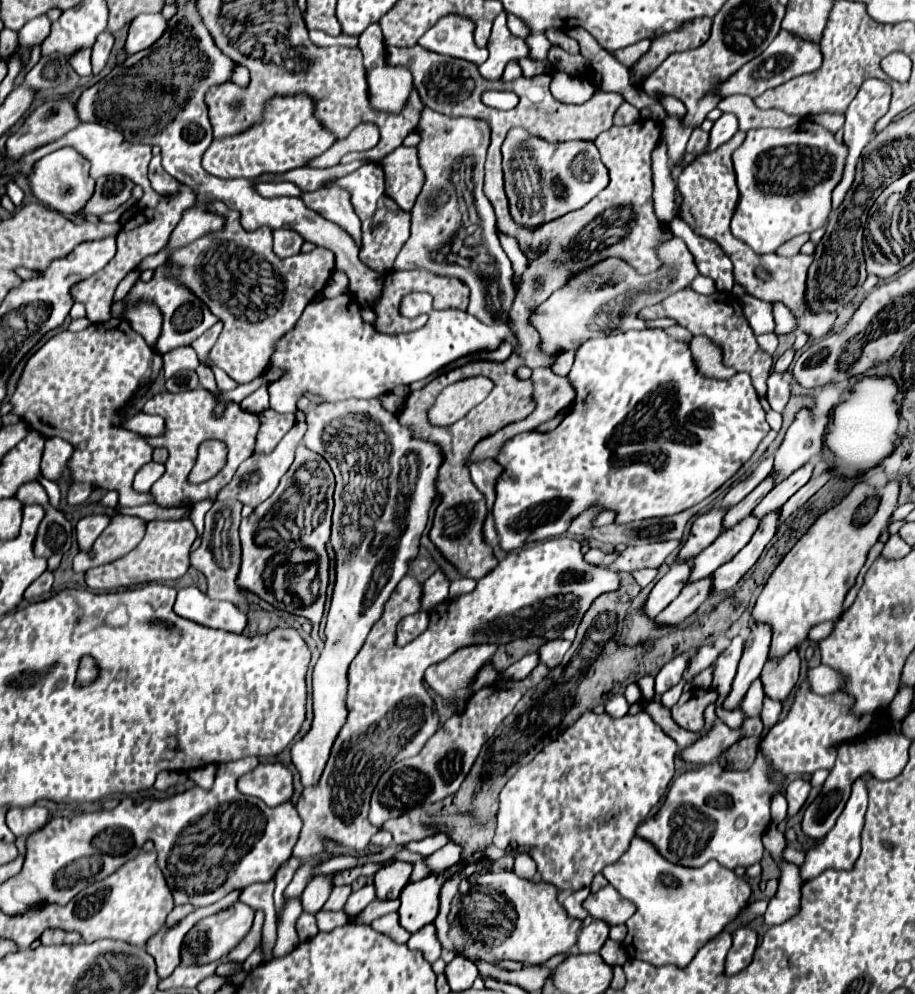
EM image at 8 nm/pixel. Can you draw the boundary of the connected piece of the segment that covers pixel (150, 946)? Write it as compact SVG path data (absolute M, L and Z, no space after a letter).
M233 890L229 892L221 902L211 904L207 908L199 908L197 912L189 914L187 918L183 918L179 924L175 924L173 928L163 928L159 934L155 934L155 938L151 938L151 942L147 942L147 952L155 958L157 962L157 974L159 978L167 978L173 974L173 970L179 966L179 950L181 950L181 942L183 936L193 928L193 924L205 916L211 916L223 908L233 906L235 902L239 902L241 890Z

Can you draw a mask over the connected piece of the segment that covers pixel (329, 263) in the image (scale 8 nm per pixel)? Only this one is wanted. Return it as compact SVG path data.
M227 210L225 230L207 234L205 238L199 238L179 248L175 256L169 258L169 262L183 266L183 274L181 274L183 282L187 282L191 290L195 290L195 294L199 294L199 298L207 302L211 312L225 324L217 344L209 352L211 362L217 368L225 370L231 378L237 378L239 384L245 384L267 370L273 342L279 340L285 330L291 330L291 316L295 326L307 302L311 302L323 291L335 268L335 254L327 248L313 248L309 254L301 252L291 258L279 258L273 254L271 248L273 246L271 228L259 228L257 232L247 232L241 228L239 218L241 218L239 212Z

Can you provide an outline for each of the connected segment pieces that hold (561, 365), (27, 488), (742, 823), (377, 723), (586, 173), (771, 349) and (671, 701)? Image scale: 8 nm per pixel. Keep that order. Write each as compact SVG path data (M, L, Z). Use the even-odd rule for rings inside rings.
M577 345L574 348L572 348L571 350L561 353L557 357L554 365L551 367L552 371L556 375L567 376L567 374L569 373L573 365L575 354L577 350L579 349L579 347L580 345Z
M27 482L27 484L19 486L15 496L23 504L35 504L35 498L47 498L47 492L45 492L45 488L39 482Z
M761 748L757 751L755 764L749 770L723 770L717 762L695 766L683 772L673 784L669 786L667 798L663 800L659 812L645 820L637 828L637 836L655 844L655 848L669 860L681 866L703 866L709 860L717 860L721 866L733 870L737 866L751 866L763 858L763 844L761 836L771 822L771 798L783 790L783 782L773 778L773 766L765 758Z
M559 536L559 538L535 542L531 546L509 552L497 564L495 570L491 570L487 576L483 576L477 582L477 588L471 594L459 596L455 600L447 600L447 602L439 604L435 610L431 610L429 628L419 638L415 638L411 644L399 648L399 646L395 646L397 622L409 614L419 612L419 608L421 608L421 584L415 578L405 576L397 584L397 588L393 590L391 598L387 600L387 604L383 608L381 618L373 624L365 644L361 646L359 654L353 658L353 662L349 666L349 672L347 672L349 688L347 688L347 698L345 698L347 722L341 728L341 732L331 748L331 756L329 756L329 762L325 766L321 782L317 784L317 788L305 788L303 806L297 806L297 812L303 820L303 830L301 830L299 842L295 844L293 856L297 856L303 864L295 872L291 884L285 888L285 896L301 896L303 888L313 878L315 868L319 864L323 864L321 860L313 860L313 856L317 856L319 852L325 852L325 840L335 842L337 846L343 846L349 850L357 850L357 852L361 852L369 846L371 836L377 832L377 828L367 820L369 798L371 798L371 792L373 792L377 780L395 762L401 762L403 758L419 754L421 748L425 746L425 742L437 732L437 726L439 726L439 718L437 718L437 714L433 714L433 700L423 686L423 674L425 674L427 666L447 658L457 648L463 648L469 644L485 644L485 642L507 644L509 640L523 638L523 636L543 636L547 640L565 638L565 640L573 642L577 626L579 626L583 614L587 612L587 608L591 606L591 602L599 594L611 592L617 588L619 588L619 576L607 568L597 568L597 566L587 564L583 560L583 554L581 554L581 544L575 538ZM535 618L539 618L543 628L535 628Z
M513 128L507 134L501 150L509 210L519 226L541 226L561 218L567 212L591 202L609 184L609 174L599 158L599 150L589 142L571 140L549 144L527 134L523 128Z
M763 334L763 336L757 336L757 342L759 342L759 346L761 346L765 352L769 352L769 354L775 354L775 350L777 350L777 346L779 346L777 334Z
M681 680L676 686L665 692L661 697L661 703L666 708L675 705L682 695L682 688L687 684L685 680Z

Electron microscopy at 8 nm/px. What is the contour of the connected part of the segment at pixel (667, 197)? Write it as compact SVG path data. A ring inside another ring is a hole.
M661 140L659 146L653 150L653 200L655 200L655 214L659 220L671 220L675 210L675 180L669 172L669 158L667 158L667 146Z

